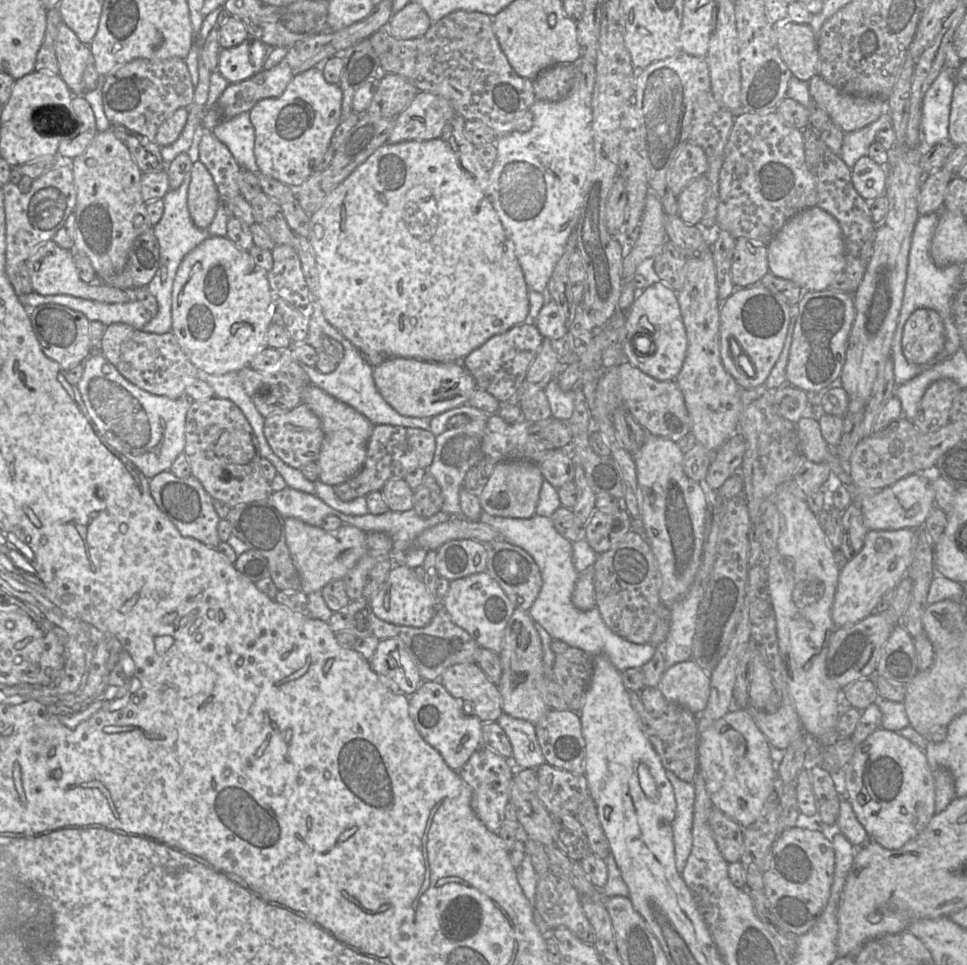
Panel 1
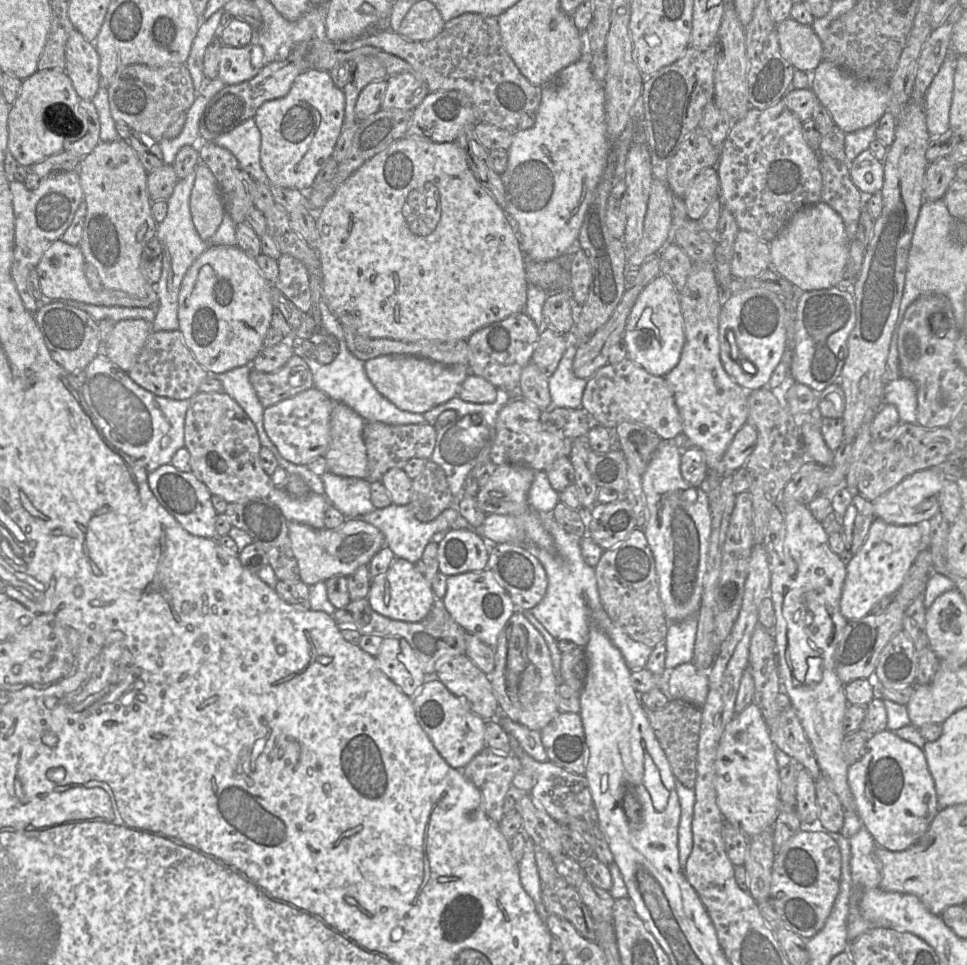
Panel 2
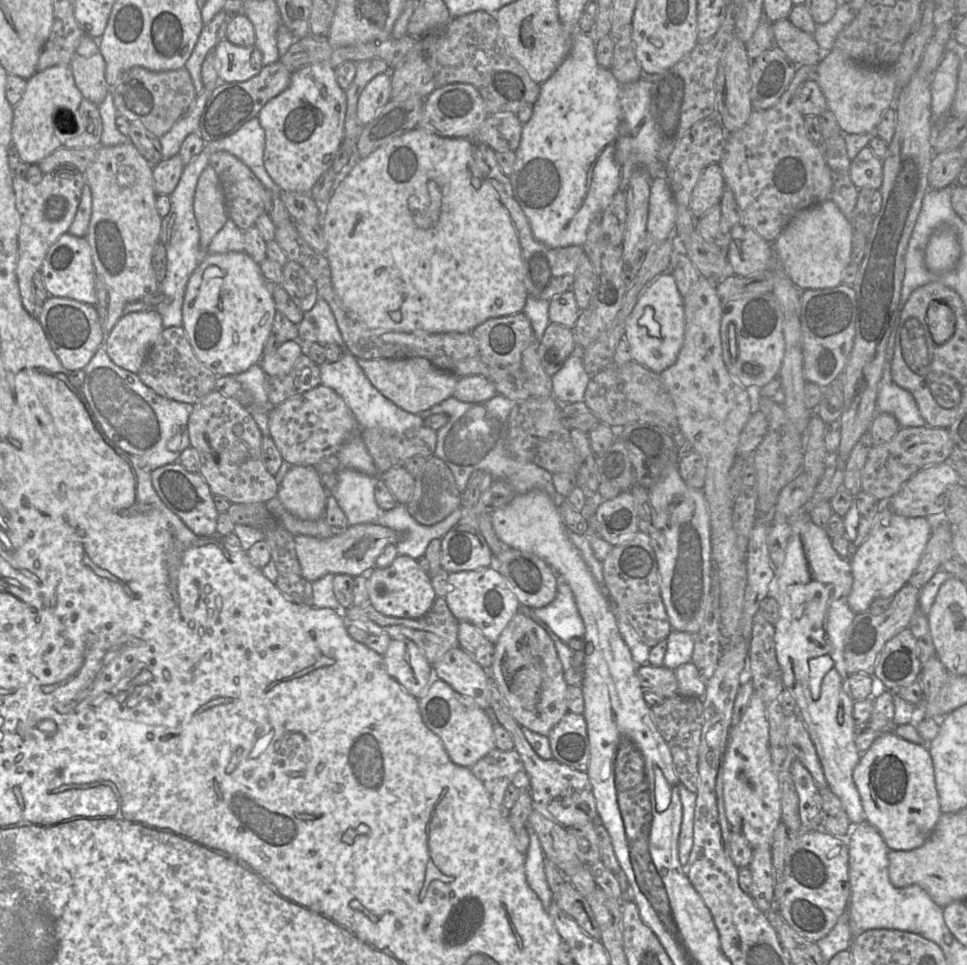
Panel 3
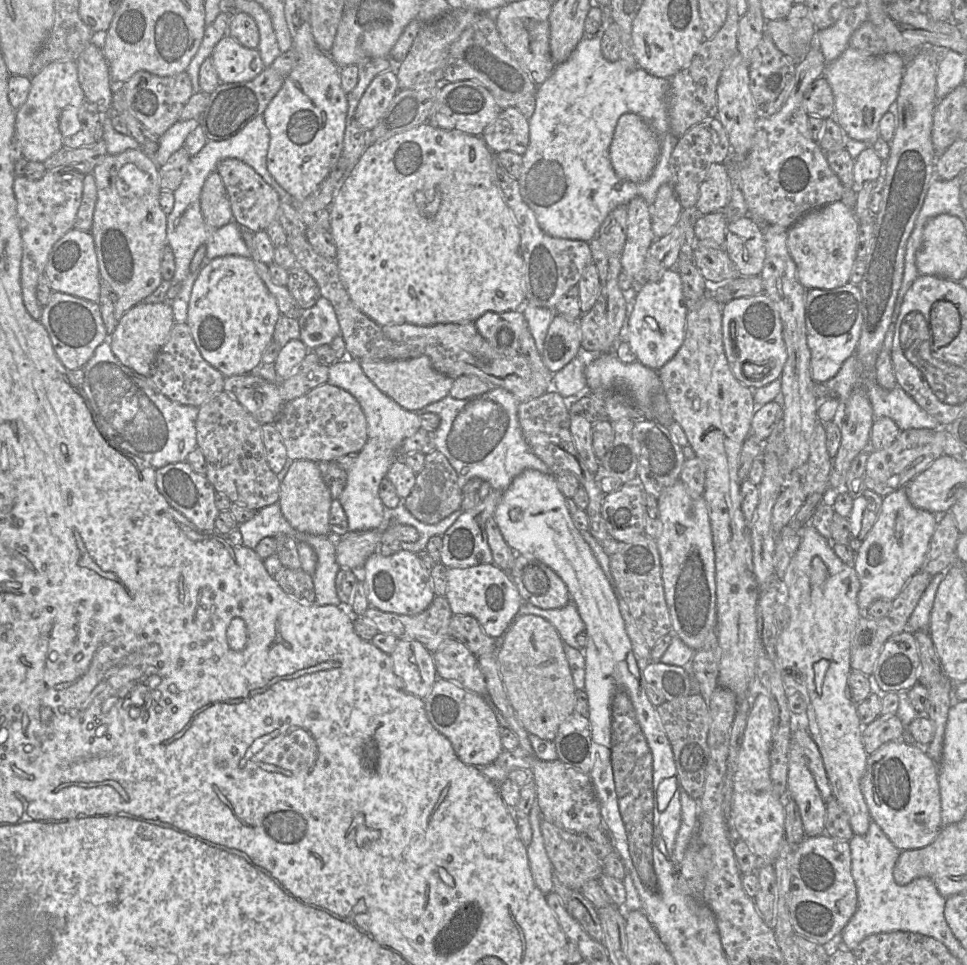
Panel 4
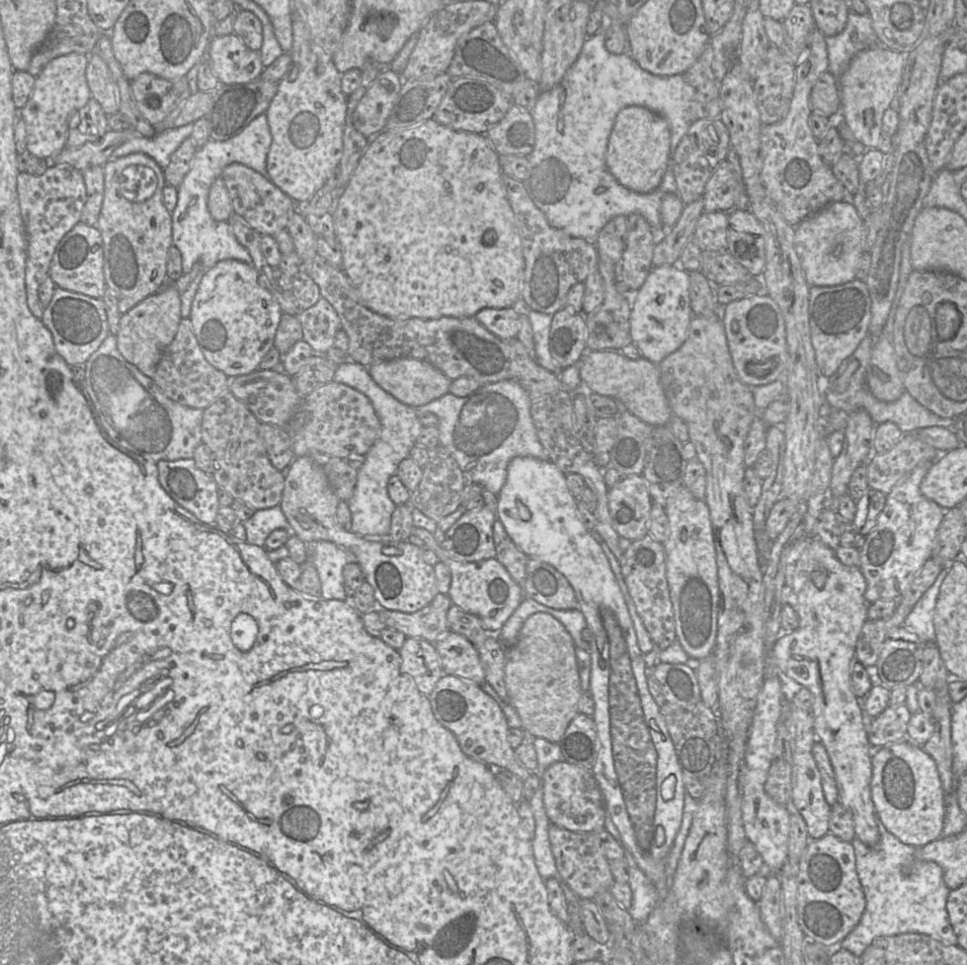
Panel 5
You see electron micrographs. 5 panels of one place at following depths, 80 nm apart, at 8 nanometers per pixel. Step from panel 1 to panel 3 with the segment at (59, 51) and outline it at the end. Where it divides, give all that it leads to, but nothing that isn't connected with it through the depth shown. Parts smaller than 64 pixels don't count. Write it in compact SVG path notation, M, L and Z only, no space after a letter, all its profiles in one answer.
M83 35L69 66L83 97L98 106L112 89L105 80L105 61L98 39Z

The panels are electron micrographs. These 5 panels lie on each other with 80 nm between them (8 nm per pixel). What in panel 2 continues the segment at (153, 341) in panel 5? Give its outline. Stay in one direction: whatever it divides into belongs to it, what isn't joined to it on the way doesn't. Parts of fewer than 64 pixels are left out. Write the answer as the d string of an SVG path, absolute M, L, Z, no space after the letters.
M143 319L121 320L115 323L101 352L121 370L128 372L152 332L152 323Z

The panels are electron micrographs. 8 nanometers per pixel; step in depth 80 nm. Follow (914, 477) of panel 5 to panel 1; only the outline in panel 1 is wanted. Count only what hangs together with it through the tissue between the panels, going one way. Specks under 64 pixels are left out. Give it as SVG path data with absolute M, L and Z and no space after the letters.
M869 530L863 547L840 569L832 606L832 620L837 628L852 625L874 613L882 596L896 589L912 563L915 530Z

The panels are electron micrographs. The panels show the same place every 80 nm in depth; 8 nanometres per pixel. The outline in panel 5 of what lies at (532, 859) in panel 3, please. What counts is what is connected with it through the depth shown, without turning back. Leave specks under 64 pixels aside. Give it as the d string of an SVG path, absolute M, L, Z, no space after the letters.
M541 779L540 787L530 800L530 806L535 820L535 832L532 841L532 849L537 870L544 880L552 877L558 877L558 870L552 854L548 836L550 820L544 807Z

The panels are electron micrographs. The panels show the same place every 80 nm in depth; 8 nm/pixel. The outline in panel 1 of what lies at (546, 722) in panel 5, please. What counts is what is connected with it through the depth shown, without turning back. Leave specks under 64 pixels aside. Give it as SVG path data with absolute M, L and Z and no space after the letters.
M515 609L507 622L502 650L499 653L502 666L498 689L502 700L502 711L514 718L536 724L548 712L543 695L543 650L541 638L534 626L534 620L524 610Z

